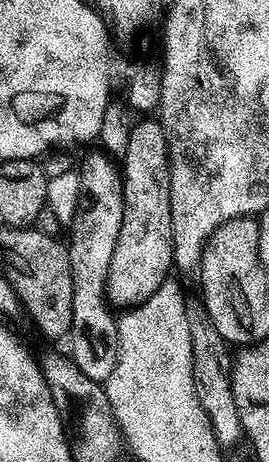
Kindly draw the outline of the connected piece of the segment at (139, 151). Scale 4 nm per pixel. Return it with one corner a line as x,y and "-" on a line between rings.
139,118
128,137
128,149
120,159
122,180
122,224
120,237
116,237
116,249
112,253
112,263
108,265
106,277
106,298
114,309
133,309
148,301
152,293
171,274
174,267
174,242
172,241
172,205
170,204
170,154
166,144
166,134
157,118

